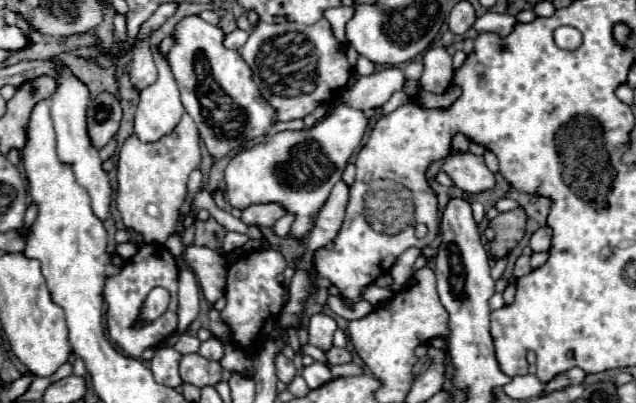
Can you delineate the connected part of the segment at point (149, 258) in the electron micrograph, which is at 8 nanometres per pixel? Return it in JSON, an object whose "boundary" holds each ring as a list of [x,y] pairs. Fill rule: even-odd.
{"boundary":[[[144,244],[142,248],[138,248],[136,256],[132,256],[122,266],[120,274],[106,280],[104,300],[108,304],[108,314],[106,314],[108,334],[128,356],[140,358],[140,354],[146,348],[154,348],[156,344],[164,342],[172,332],[176,332],[176,326],[178,326],[178,316],[176,316],[176,310],[178,310],[178,268],[176,268],[172,254],[164,246],[158,246],[158,244]],[[156,286],[170,290],[170,296],[172,296],[170,306],[160,318],[156,318],[152,322],[144,322],[142,320],[142,306],[144,306],[148,292]]]}

